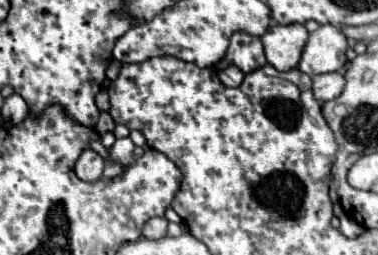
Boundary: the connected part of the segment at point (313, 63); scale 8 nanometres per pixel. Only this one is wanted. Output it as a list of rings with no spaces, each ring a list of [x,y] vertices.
[[[322,25],[310,33],[298,69],[310,77],[338,71],[346,63],[346,49],[348,41],[344,33],[334,25]]]

